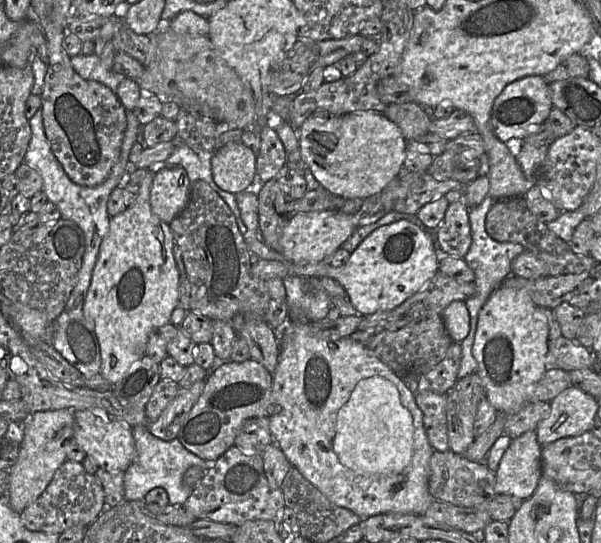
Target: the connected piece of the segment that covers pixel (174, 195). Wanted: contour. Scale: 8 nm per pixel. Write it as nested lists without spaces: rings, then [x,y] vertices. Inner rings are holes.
[[[166,165],[155,173],[150,192],[152,212],[169,224],[187,205],[191,182],[184,168]]]

